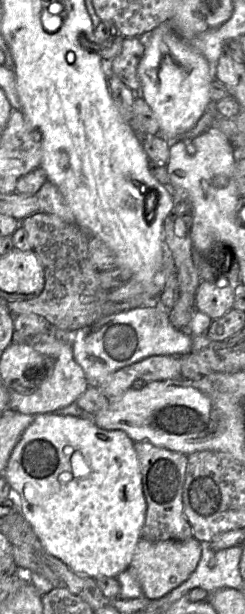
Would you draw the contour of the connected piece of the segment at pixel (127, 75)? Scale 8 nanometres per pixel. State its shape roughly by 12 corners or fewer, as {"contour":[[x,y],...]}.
{"contour":[[126,37],[112,72],[135,93],[142,37]]}

